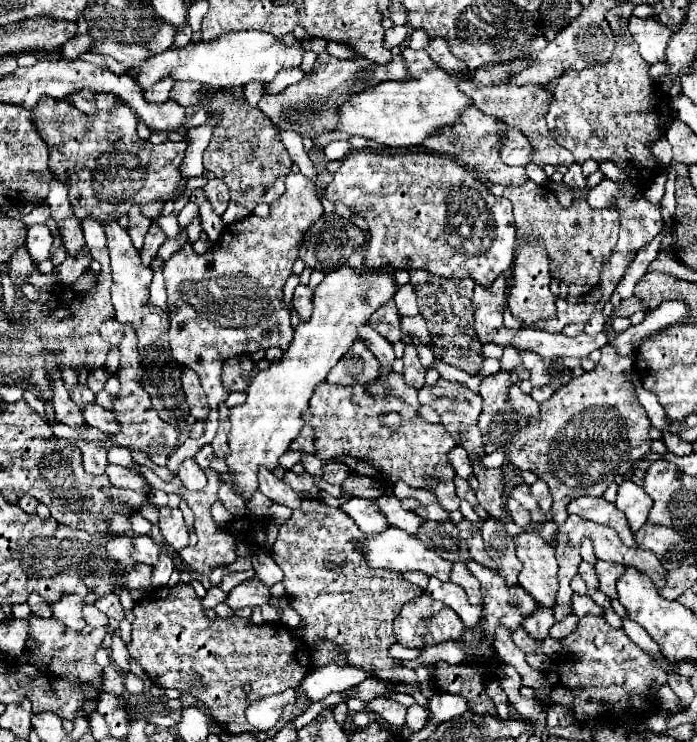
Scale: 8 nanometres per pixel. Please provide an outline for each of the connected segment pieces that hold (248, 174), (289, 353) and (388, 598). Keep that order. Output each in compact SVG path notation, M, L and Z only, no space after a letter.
M224 87L224 89L214 91L210 97L208 111L210 111L208 119L212 115L216 115L218 121L212 131L212 141L210 141L208 149L204 151L204 171L222 179L230 189L230 201L246 207L250 213L254 211L254 207L258 203L274 203L284 191L284 177L286 177L286 173L290 173L292 159L290 159L288 151L284 149L284 145L280 143L272 123L266 119L266 115L258 107L248 105L244 87Z
M348 263L332 269L314 289L312 317L294 329L294 339L284 355L270 363L268 369L256 373L246 391L246 403L230 409L232 429L228 437L230 455L226 455L226 463L230 473L234 473L234 481L238 485L236 491L242 491L244 499L250 499L258 489L258 467L274 471L278 457L290 447L292 439L298 437L300 429L304 427L302 413L308 409L314 387L322 383L326 373L340 361L340 357L348 353L356 341L360 341L358 329L368 323L374 309L394 297L396 289L398 285L390 267L382 271L364 269L358 273Z
M302 499L302 507L279 527L272 559L284 571L282 583L288 591L290 605L300 613L302 625L308 627L304 641L330 639L346 651L350 665L364 669L368 675L380 681L416 683L416 673L392 659L388 647L396 643L392 621L402 605L420 595L422 589L404 581L398 573L366 567L366 559L354 547L354 539L364 539L356 523L342 509L314 499Z

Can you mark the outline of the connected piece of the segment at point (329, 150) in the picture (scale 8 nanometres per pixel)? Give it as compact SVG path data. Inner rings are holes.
M334 141L324 149L324 155L326 155L326 159L332 161L332 159L344 159L348 155L348 151L350 151L350 145L346 141Z

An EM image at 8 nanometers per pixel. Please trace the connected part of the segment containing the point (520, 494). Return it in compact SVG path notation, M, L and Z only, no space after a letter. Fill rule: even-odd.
M516 485L510 489L510 497L514 497L524 509L528 509L532 515L532 521L536 523L544 523L546 521L546 515L542 515L542 509L538 507L538 503L534 503L534 495L530 493L530 487L528 485Z

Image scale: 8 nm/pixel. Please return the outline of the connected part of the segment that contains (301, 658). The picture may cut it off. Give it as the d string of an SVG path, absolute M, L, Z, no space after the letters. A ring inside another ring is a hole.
M178 583L168 591L150 591L136 603L134 615L128 653L156 685L192 693L220 723L228 715L228 699L246 699L244 685L252 687L248 695L276 695L288 687L298 689L312 665L306 643L296 641L280 623L252 625L248 617L210 619L188 583ZM194 673L202 675L206 689L194 689Z

